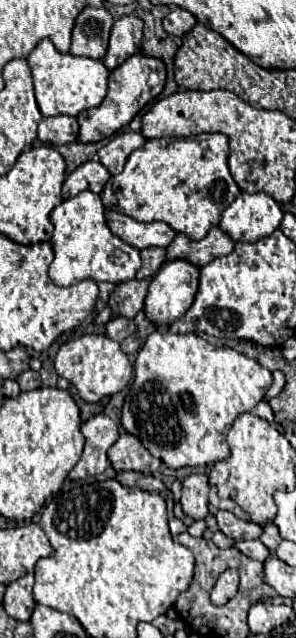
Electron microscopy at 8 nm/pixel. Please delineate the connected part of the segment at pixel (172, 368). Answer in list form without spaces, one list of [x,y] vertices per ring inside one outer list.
[[[169,330],[153,332],[145,340],[135,360],[135,378],[123,404],[123,428],[137,436],[143,446],[169,468],[209,466],[229,458],[227,432],[233,420],[257,406],[271,382],[273,378],[267,368],[245,354],[235,352],[233,348],[211,346],[207,340],[195,334],[173,334]]]

